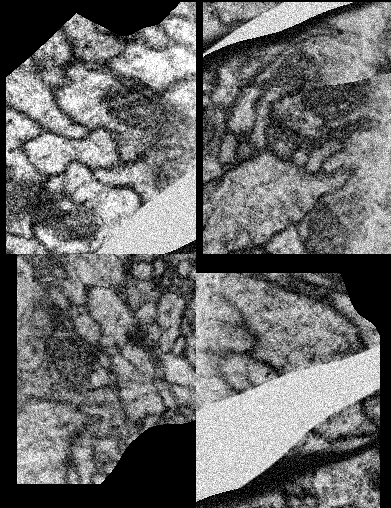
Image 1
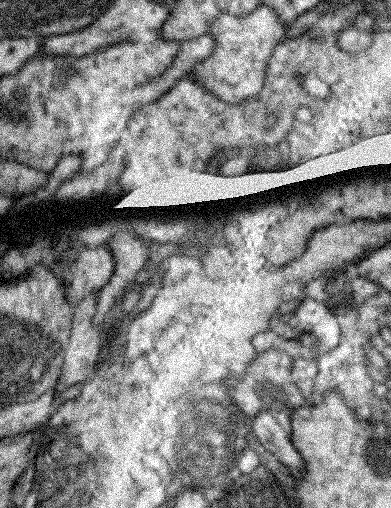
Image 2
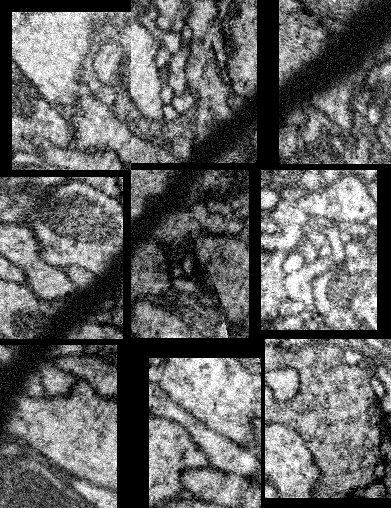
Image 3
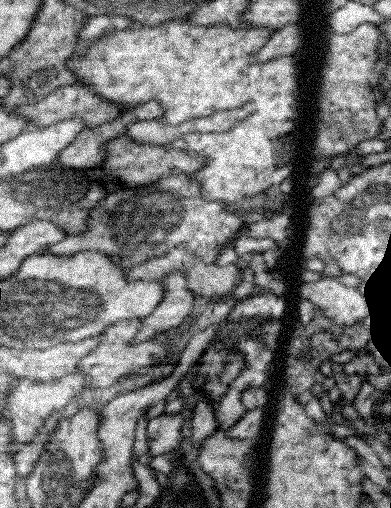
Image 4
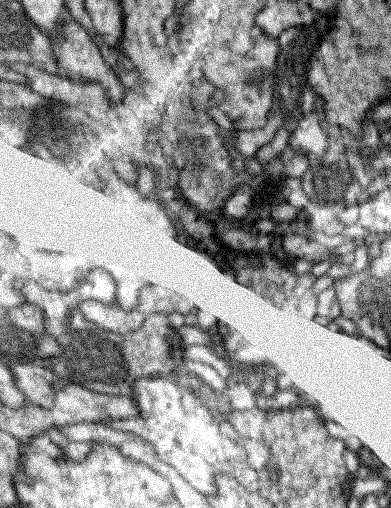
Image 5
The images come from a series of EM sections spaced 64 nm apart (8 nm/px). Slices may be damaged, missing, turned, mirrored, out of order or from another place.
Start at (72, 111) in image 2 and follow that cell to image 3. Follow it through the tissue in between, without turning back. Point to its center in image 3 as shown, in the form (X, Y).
(98, 440)

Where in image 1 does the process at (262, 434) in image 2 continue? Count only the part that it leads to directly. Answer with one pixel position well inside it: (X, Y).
(285, 247)

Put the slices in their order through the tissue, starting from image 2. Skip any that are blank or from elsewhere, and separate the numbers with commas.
2, 4, 5, 3, 1

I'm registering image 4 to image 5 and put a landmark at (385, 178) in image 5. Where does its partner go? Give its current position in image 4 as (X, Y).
(332, 333)

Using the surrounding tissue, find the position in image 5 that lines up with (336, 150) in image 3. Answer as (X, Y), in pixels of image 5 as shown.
(352, 164)

